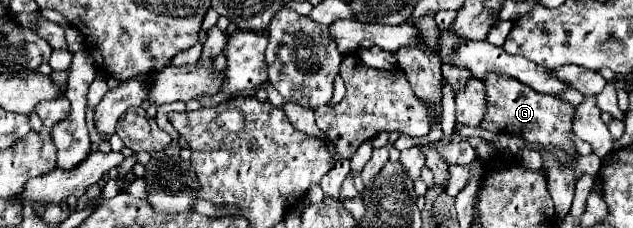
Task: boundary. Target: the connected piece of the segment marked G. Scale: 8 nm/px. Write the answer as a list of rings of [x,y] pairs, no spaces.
[[[484,76],[482,82],[486,84],[486,116],[482,118],[480,128],[496,134],[516,134],[524,140],[540,142],[544,146],[558,144],[570,156],[576,156],[576,148],[570,142],[572,118],[576,108],[572,108],[568,102],[562,102],[556,96],[542,96],[540,92],[526,88],[526,84],[510,80],[510,76]]]

